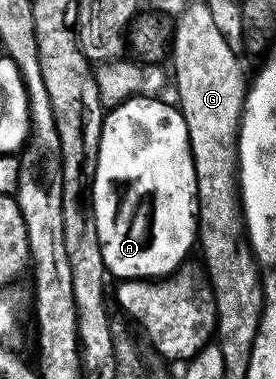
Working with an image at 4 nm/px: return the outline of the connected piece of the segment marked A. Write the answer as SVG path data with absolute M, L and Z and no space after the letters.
M160 98L128 100L104 117L90 203L107 275L117 276L120 282L152 280L171 273L185 263L184 255L191 250L192 244L194 248L198 240L200 195L190 134L179 107L172 105L171 108L162 101Z

